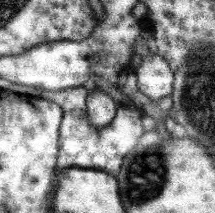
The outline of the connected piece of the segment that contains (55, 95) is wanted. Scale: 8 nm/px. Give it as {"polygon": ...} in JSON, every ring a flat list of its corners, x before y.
{"polygon":[[84,87,70,88,60,92,52,90,40,90,38,96,43,99,58,103,63,107,63,120,59,128,59,170,70,167,80,167,81,169,102,170,106,174,112,174,116,177,123,168,123,161,139,146,139,141,145,136,144,124,142,118,145,112,137,105,118,106,116,114,110,124,97,127,88,114,88,93]]}

